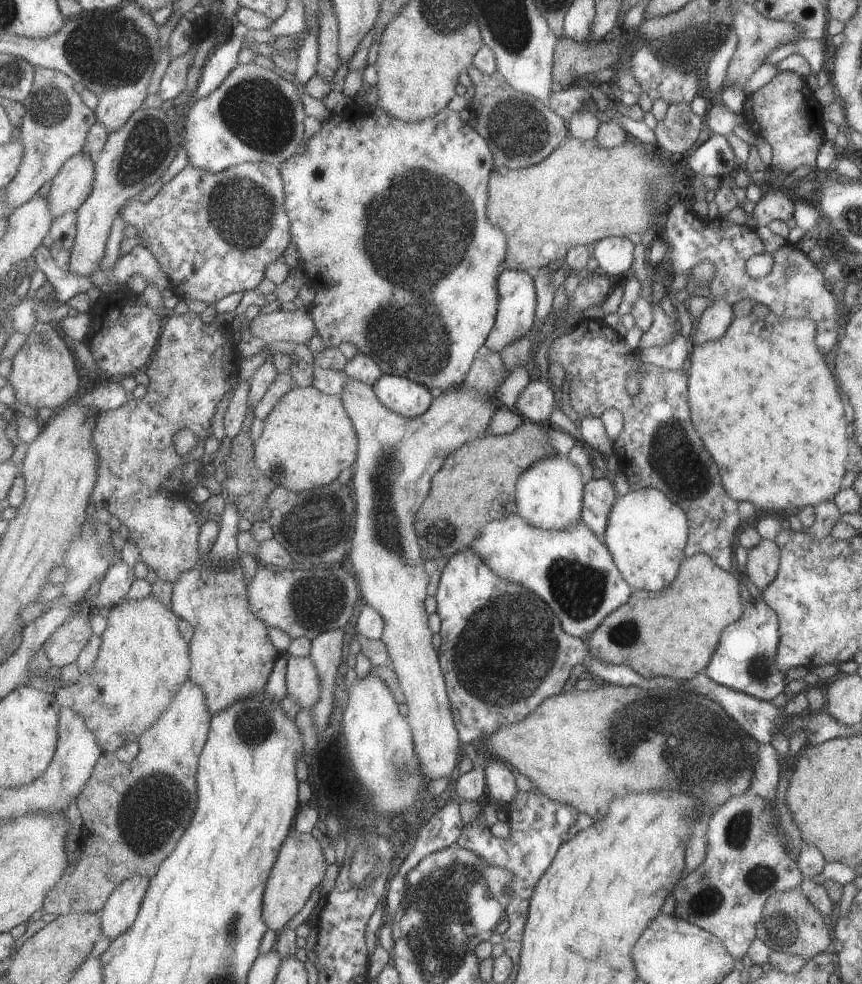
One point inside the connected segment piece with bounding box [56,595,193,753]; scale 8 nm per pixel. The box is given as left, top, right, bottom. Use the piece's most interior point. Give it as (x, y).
(145, 660)

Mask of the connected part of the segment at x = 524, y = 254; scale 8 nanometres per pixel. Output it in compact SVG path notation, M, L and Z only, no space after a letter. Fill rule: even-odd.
M571 136L569 141L564 144L562 148L556 150L552 156L549 156L541 163L529 166L525 169L516 170L512 170L508 167L496 167L493 170L493 174L490 176L489 213L490 220L493 220L494 224L500 226L500 228L502 228L502 230L504 230L504 232L509 236L510 250L508 258L506 258L504 264L505 270L516 269L534 271L544 268L544 266L552 266L552 264L558 262L558 260L565 263L572 248L578 245L588 246L589 244L595 244L597 241L606 237L628 237L628 234L632 234L633 232L646 238L651 238L655 234L660 234L661 223L663 223L664 216L666 216L666 212L670 208L668 206L668 200L670 200L676 192L682 193L682 186L676 182L676 172L681 171L682 168L673 163L667 165L666 160L660 158L660 150L657 147L650 149L649 146L644 146L645 148L642 148L640 144L642 143L629 139L623 145L612 148L602 148L602 145L599 145L597 140L592 139L589 141L583 141Z

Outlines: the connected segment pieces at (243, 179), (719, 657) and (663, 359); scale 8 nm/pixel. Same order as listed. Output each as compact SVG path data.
M267 162L244 163L240 166L229 168L224 172L210 172L203 168L196 168L194 164L189 163L179 175L176 175L169 183L165 184L152 200L141 202L137 198L132 199L132 202L122 210L121 218L126 225L138 228L143 245L156 254L158 260L160 260L160 264L162 264L162 268L170 276L172 290L180 298L203 300L208 302L208 304L214 304L214 302L220 302L222 298L226 298L226 296L230 296L234 292L256 290L264 282L270 264L276 263L276 260L280 260L286 254L286 250L290 248L290 244L294 240L293 220L290 218L289 212L286 212L286 198L285 177L282 176L281 168L273 164L268 164Z
M762 598L745 601L740 619L721 632L717 648L704 672L722 686L754 696L761 701L774 700L778 694L784 692L788 683L788 678L778 670L774 662L778 640L779 618L776 612Z
M678 331L674 340L666 346L650 346L650 348L643 348L636 352L638 358L642 360L642 364L654 363L659 367L679 370L684 361L688 359L691 345L691 340L686 340Z

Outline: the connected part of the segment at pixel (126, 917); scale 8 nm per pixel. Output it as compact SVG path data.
M138 874L117 888L101 913L103 936L116 942L122 934L134 928L141 915L152 879L150 876Z

